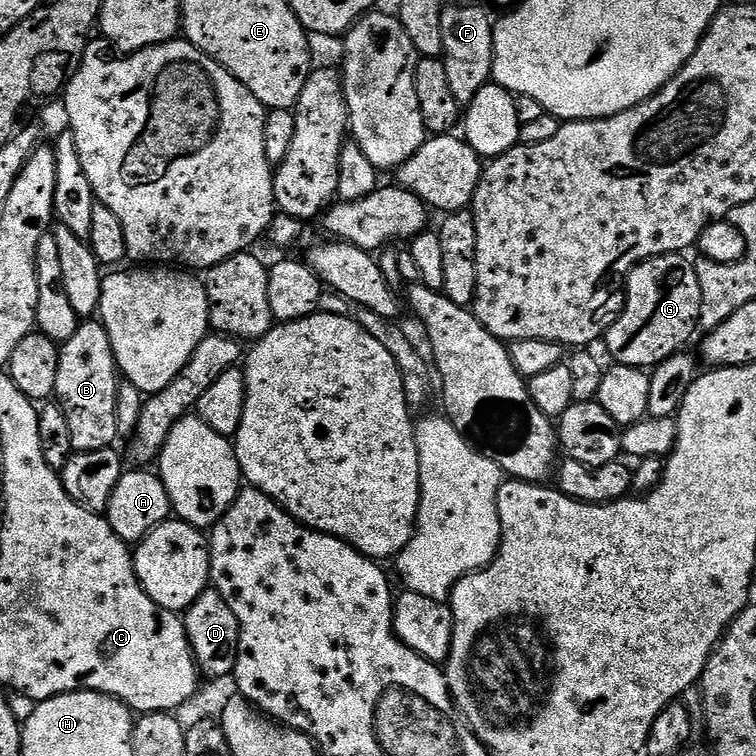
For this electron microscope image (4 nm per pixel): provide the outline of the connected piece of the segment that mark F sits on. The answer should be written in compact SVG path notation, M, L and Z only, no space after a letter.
M449 3L442 14L442 59L446 66L446 78L450 78L450 90L454 90L454 98L461 106L468 105L474 94L492 80L493 27L493 17L488 17L484 8Z

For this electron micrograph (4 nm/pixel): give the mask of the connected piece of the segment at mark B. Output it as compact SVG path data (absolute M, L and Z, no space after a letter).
M99 322L81 323L80 329L65 344L59 345L58 382L55 399L70 422L72 447L76 452L111 448L117 442L116 355L110 346L108 331Z

